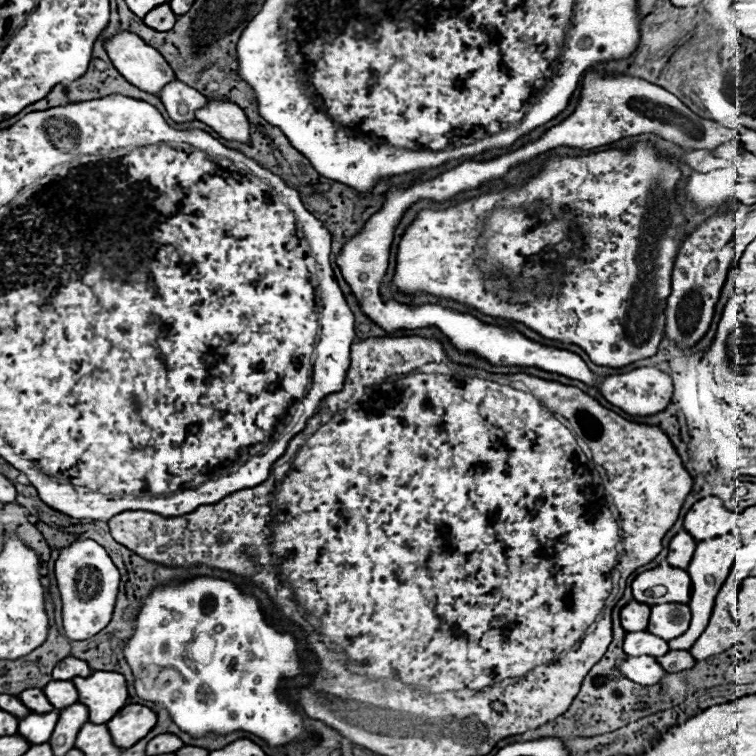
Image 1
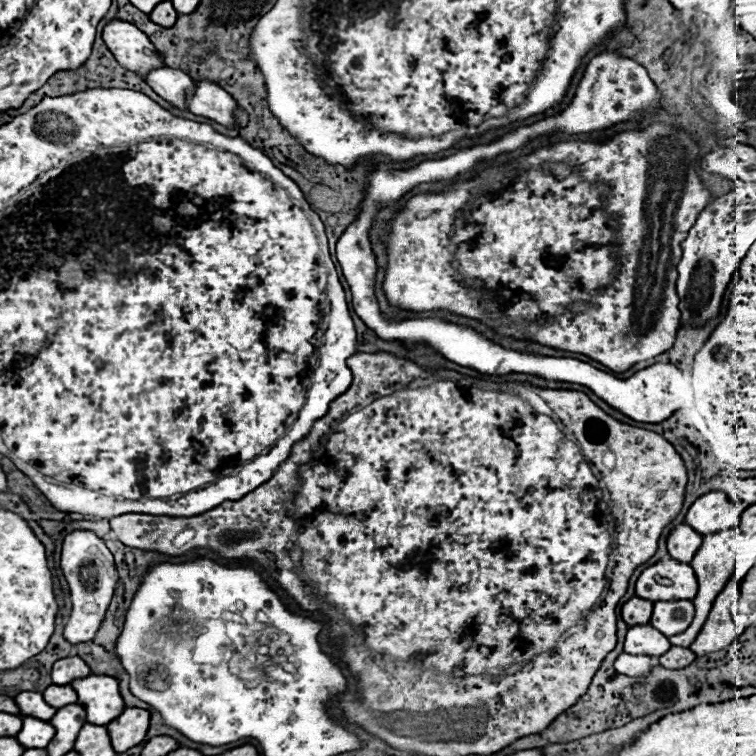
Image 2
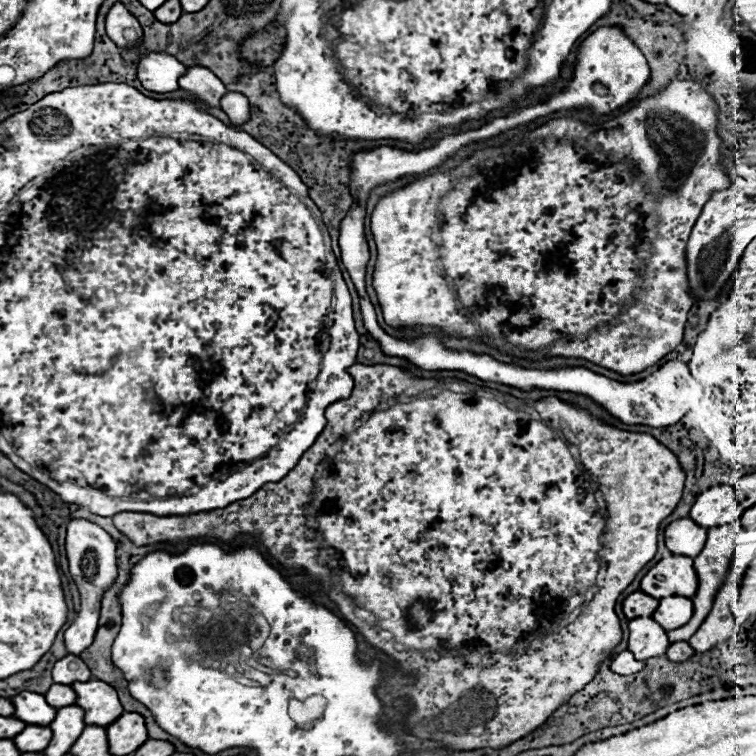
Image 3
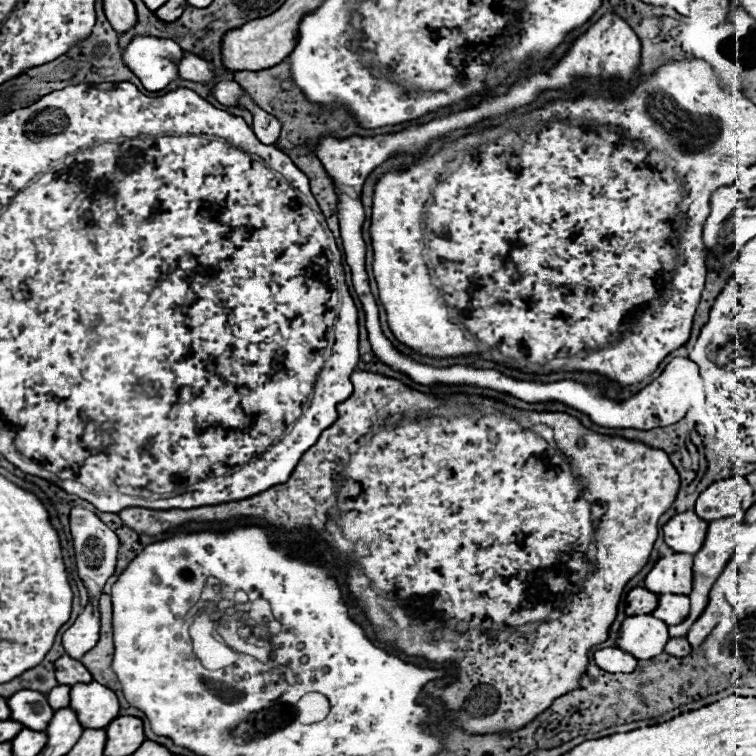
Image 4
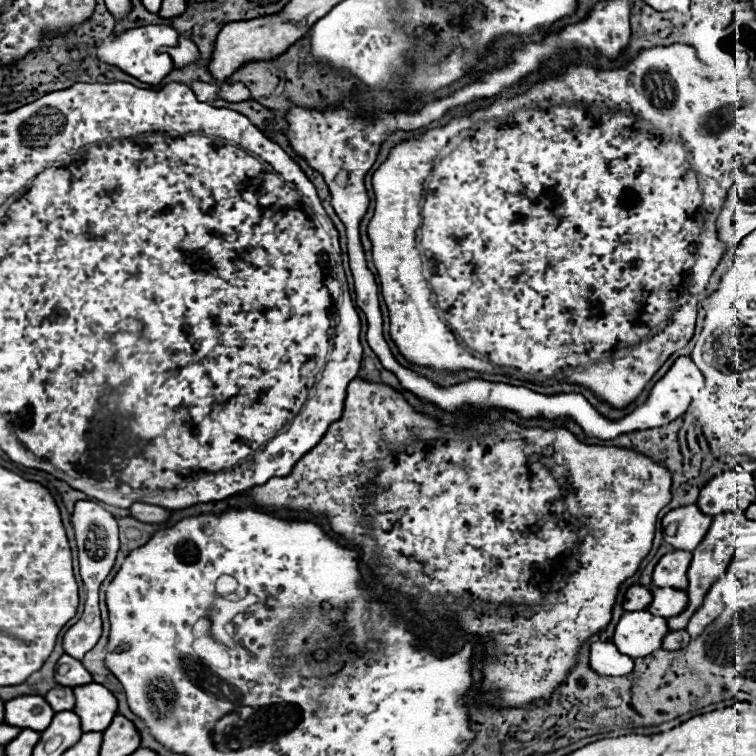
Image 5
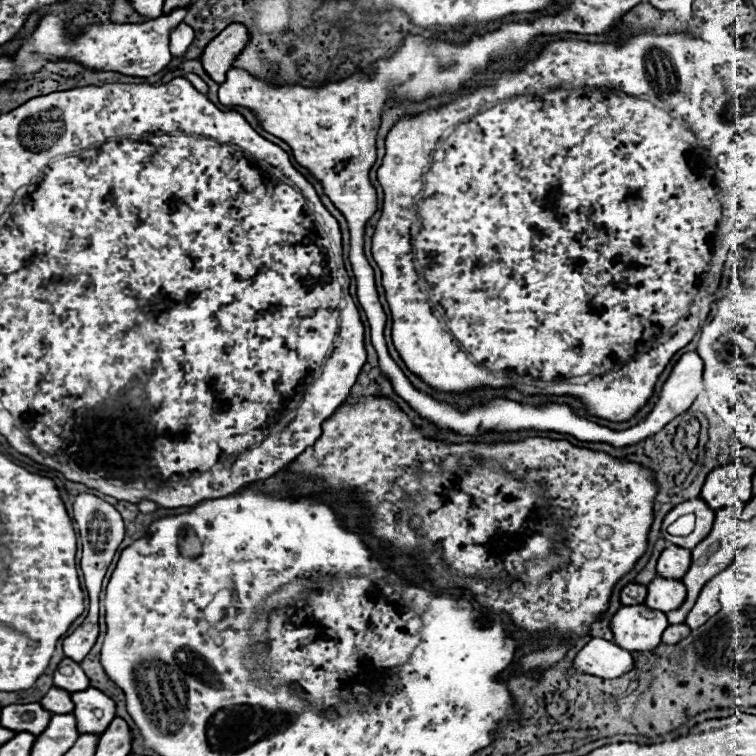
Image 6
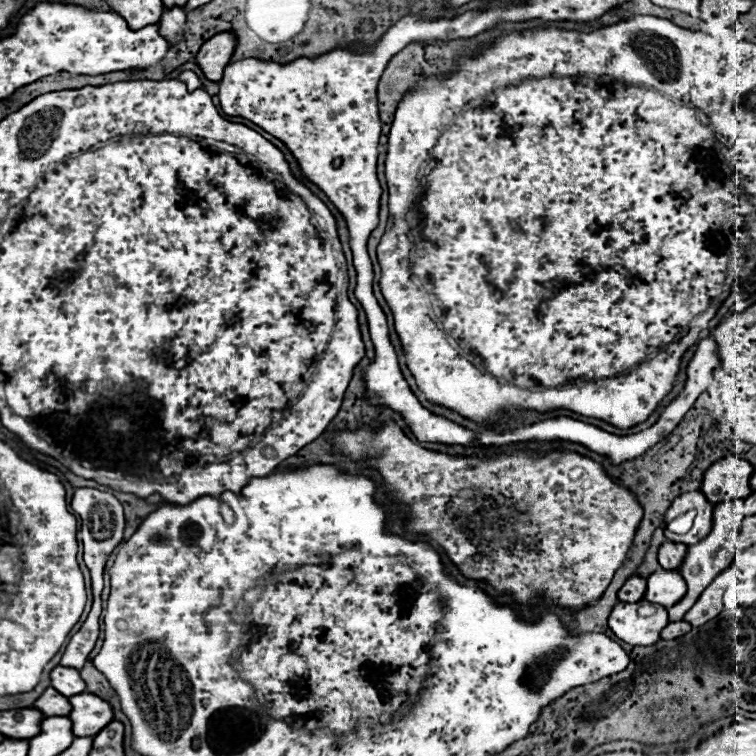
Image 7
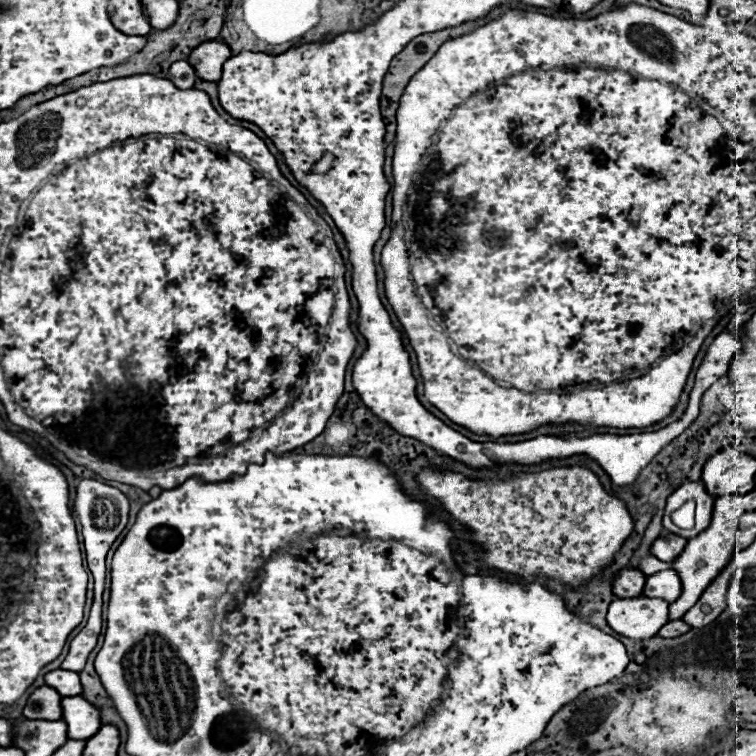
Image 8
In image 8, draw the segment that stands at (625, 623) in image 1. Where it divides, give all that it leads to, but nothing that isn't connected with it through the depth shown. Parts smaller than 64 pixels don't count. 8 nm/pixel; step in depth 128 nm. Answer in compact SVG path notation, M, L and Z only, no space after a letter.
M626 568L622 572L618 572L616 580L614 580L614 594L618 598L636 598L642 596L646 584L646 576L636 570L636 568Z

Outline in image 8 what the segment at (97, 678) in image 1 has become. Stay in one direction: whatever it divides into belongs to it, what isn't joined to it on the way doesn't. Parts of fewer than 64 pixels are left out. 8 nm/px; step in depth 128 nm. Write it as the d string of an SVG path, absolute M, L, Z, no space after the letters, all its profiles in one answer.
M68 696L62 700L64 706L64 722L68 724L70 738L88 740L100 730L100 710L90 706L82 696Z

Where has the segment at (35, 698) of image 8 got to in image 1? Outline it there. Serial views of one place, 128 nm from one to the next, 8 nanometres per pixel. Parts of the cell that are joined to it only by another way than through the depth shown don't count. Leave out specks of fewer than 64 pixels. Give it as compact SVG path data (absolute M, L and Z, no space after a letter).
M52 680L44 688L44 694L50 700L50 704L54 708L58 708L58 710L64 710L64 708L68 708L68 706L78 702L78 692L76 692L76 688L74 688L74 684L70 680L66 680L66 682Z

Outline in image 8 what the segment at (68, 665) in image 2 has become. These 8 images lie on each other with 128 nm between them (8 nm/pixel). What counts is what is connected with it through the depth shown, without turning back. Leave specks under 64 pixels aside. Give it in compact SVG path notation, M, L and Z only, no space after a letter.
M52 670L52 672L48 672L46 674L46 684L56 688L58 694L62 694L62 696L78 696L78 694L82 694L78 674L70 672L70 670Z

